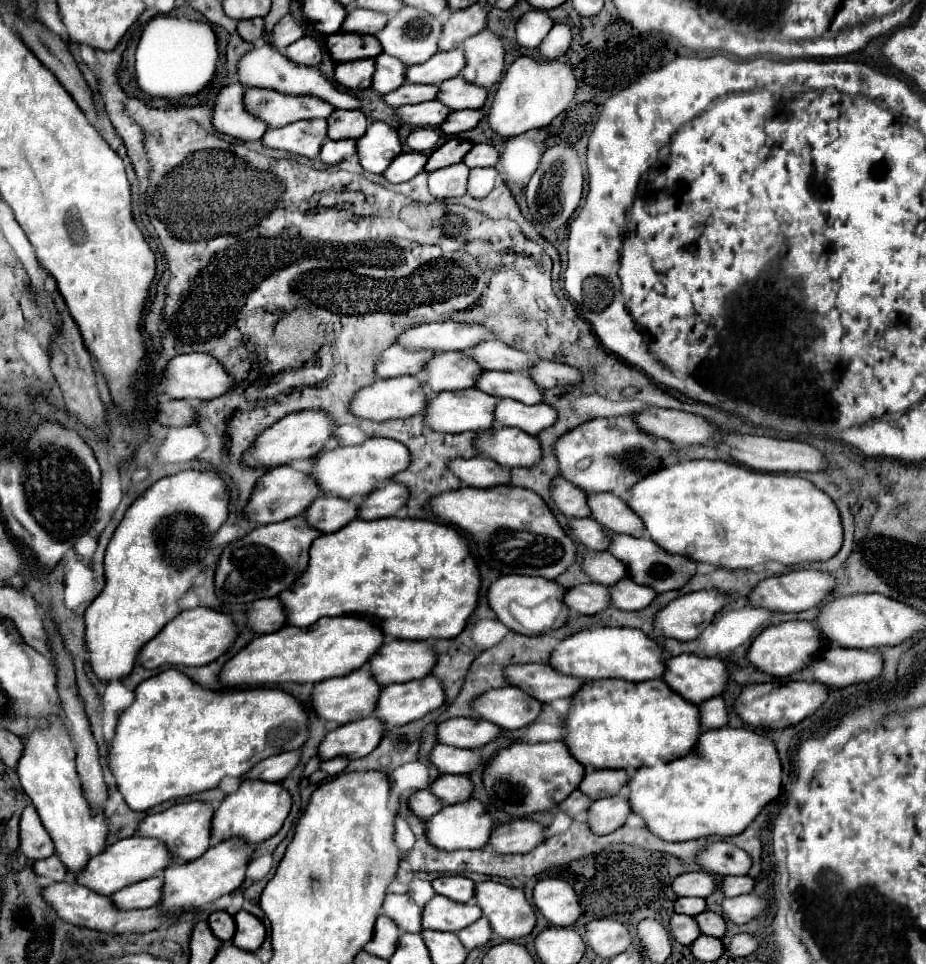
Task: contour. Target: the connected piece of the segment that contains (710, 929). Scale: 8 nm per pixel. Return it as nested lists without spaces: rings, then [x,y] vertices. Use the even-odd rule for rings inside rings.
[[[704,912],[704,914],[698,914],[694,916],[698,928],[702,934],[706,936],[714,936],[714,938],[722,938],[724,932],[726,932],[726,920],[716,914],[716,912]]]

